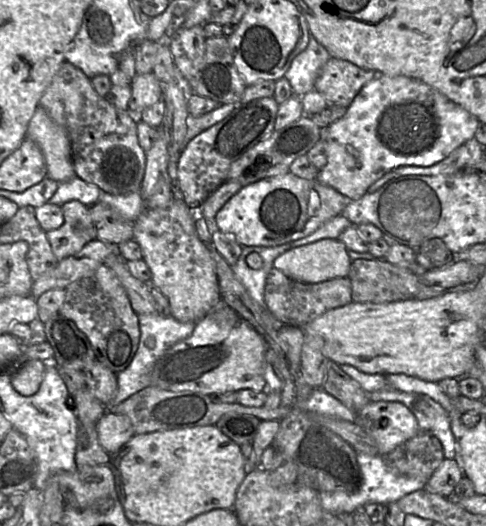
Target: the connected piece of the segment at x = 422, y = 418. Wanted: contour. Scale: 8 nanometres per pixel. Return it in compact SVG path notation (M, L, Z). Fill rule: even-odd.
M384 389L369 394L370 401L396 401L404 404L415 415L420 430L435 435L441 442L446 459L454 459L457 444L451 429L450 417L437 401L425 394Z

